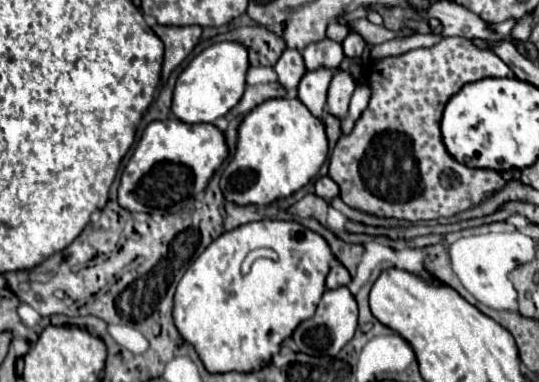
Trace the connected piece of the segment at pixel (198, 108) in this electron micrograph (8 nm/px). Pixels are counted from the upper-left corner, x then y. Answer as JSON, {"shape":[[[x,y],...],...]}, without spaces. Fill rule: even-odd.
{"shape":[[[239,41],[213,43],[211,47],[203,49],[197,57],[193,57],[187,69],[179,75],[173,91],[171,111],[183,123],[213,123],[217,117],[229,113],[243,97],[247,85],[247,69],[249,57],[245,45],[241,45]]]}

